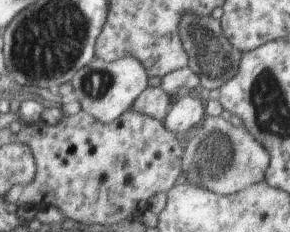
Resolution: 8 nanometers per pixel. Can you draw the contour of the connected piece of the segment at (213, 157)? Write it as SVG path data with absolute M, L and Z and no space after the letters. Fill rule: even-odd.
M206 115L199 128L189 132L189 142L182 156L182 173L192 173L199 184L219 195L230 195L264 181L270 154L250 136L242 125L234 126L226 118Z

